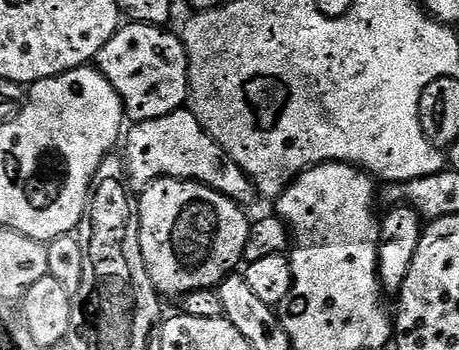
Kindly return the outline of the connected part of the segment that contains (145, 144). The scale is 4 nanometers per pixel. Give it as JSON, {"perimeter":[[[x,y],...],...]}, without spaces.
{"perimeter":[[[191,109],[175,110],[170,112],[170,116],[138,122],[131,128],[133,130],[129,129],[123,139],[122,150],[124,146],[126,182],[133,191],[143,192],[150,183],[160,178],[182,178],[201,182],[203,186],[225,194],[233,202],[247,204],[251,200],[252,190],[254,194],[253,179],[224,151],[222,144],[214,140]]]}

